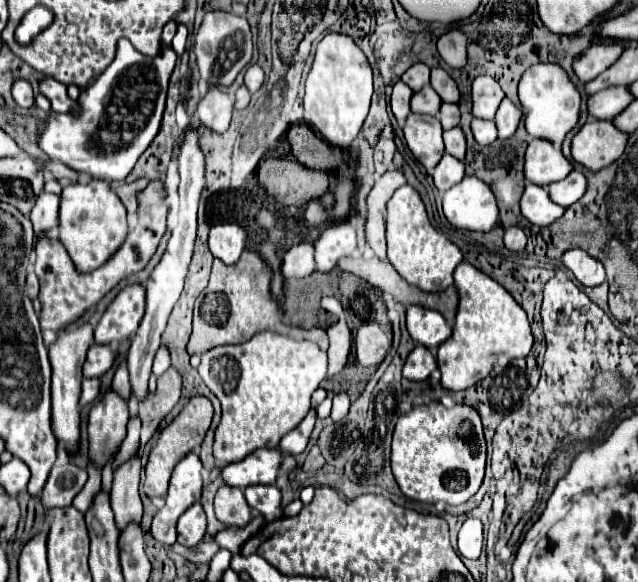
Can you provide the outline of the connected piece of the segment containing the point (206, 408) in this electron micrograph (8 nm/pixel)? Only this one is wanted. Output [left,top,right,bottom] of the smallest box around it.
[143,396,213,498]

